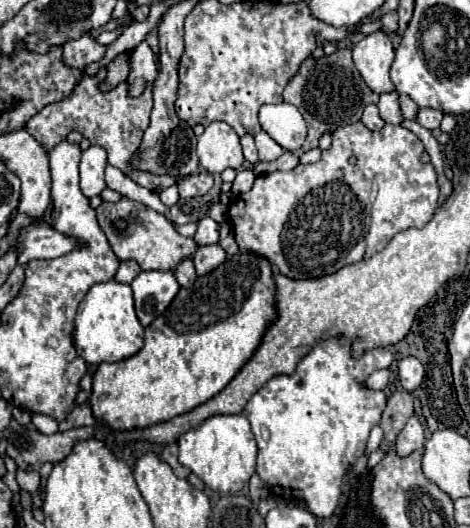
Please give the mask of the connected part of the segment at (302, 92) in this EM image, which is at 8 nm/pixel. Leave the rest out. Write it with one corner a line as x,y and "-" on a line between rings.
340,48
334,54
322,56
322,58
312,58
312,56
306,58
300,70
296,72
296,76
284,88
284,102
294,104
302,112
308,124
308,138
306,138
306,144
302,146
304,152
318,148
318,140
322,134
326,132
330,134
336,128
358,122
364,108
368,104
376,104
378,98
380,96
372,92
362,80
362,76
354,70
350,48

